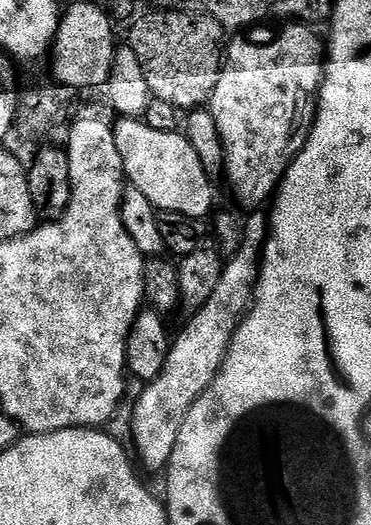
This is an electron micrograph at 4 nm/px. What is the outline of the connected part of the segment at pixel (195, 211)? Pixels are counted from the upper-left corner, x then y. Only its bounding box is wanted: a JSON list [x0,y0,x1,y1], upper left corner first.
[112,117,213,220]

